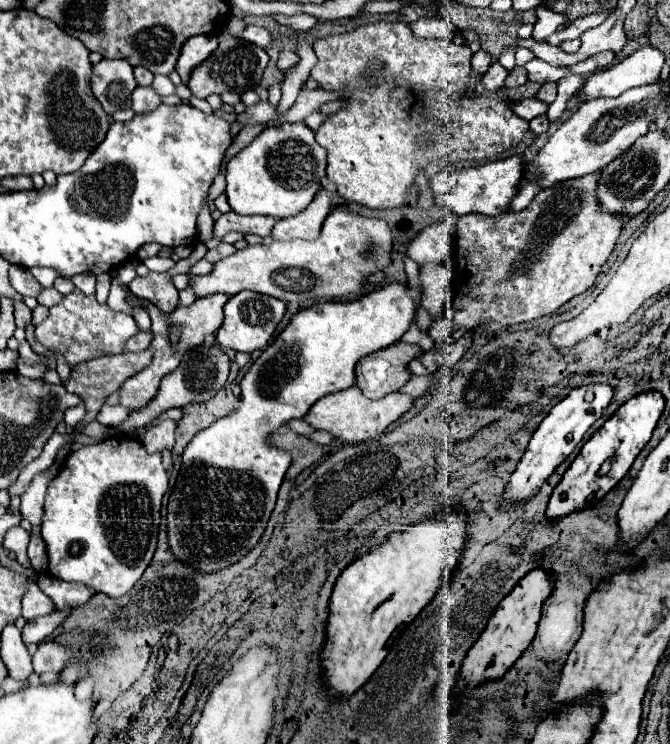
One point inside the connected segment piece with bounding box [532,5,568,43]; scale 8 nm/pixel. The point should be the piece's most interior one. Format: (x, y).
(548, 21)

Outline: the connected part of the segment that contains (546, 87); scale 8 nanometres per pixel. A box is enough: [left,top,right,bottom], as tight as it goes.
[536,82,556,104]

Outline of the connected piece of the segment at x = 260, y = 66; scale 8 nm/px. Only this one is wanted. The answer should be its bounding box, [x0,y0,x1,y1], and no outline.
[188,34,268,98]

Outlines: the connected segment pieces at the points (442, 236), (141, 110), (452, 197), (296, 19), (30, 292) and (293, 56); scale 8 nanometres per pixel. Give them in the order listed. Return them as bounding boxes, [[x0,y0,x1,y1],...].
[[408,224,450,266],[132,86,160,114],[428,156,524,216],[272,14,320,30],[10,264,42,296],[278,50,298,70]]

